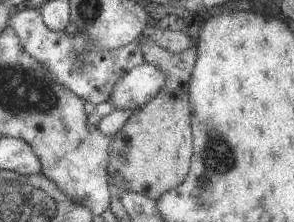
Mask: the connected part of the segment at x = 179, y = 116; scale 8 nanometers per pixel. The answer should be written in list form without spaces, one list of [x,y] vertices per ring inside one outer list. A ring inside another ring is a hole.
[[[142,36],[136,41],[144,61],[164,73],[163,87],[145,105],[133,110],[112,137],[108,153],[108,175],[119,190],[133,191],[157,201],[162,193],[183,183],[190,165],[192,131],[188,83],[196,58],[195,42],[182,52],[171,53]]]

